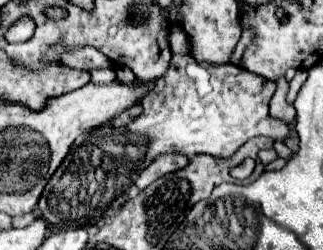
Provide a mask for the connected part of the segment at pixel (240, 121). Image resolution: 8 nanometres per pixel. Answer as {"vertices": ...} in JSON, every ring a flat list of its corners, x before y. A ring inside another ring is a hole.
{"vertices":[[174,54,170,60,170,68,168,72,158,78,154,82,154,92,150,96,146,96,144,100,144,112,134,118,128,126,122,128,114,128,110,124,98,126,94,130,88,130,86,134,76,138,76,144,70,148,68,156,64,158,64,162,58,166,58,170,52,174,50,182,46,184,42,196,40,196,40,210,42,210,42,218,58,228,82,228,88,224,96,224,102,214,108,210,108,206,122,196,130,184,136,182,138,174,158,156,164,152,178,152,178,154,186,154,188,158,194,154,210,154,210,156,218,156,218,158,230,158,242,144,248,142,248,138,256,138,256,136,270,136,274,140,286,140,290,134,290,128,284,120,278,120,274,116,270,116,268,112,268,102,274,96,276,84,246,72,240,66,232,66,232,64,208,64,202,62,198,66,204,68,206,72,206,82,208,86,202,86,200,78,196,78,192,74,192,64,198,64,196,60,192,60,190,54]]}

